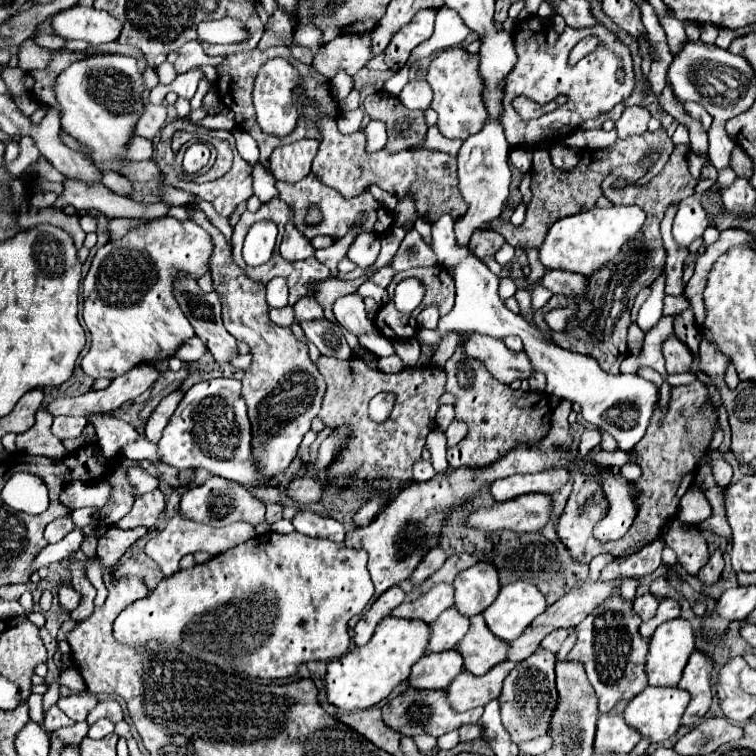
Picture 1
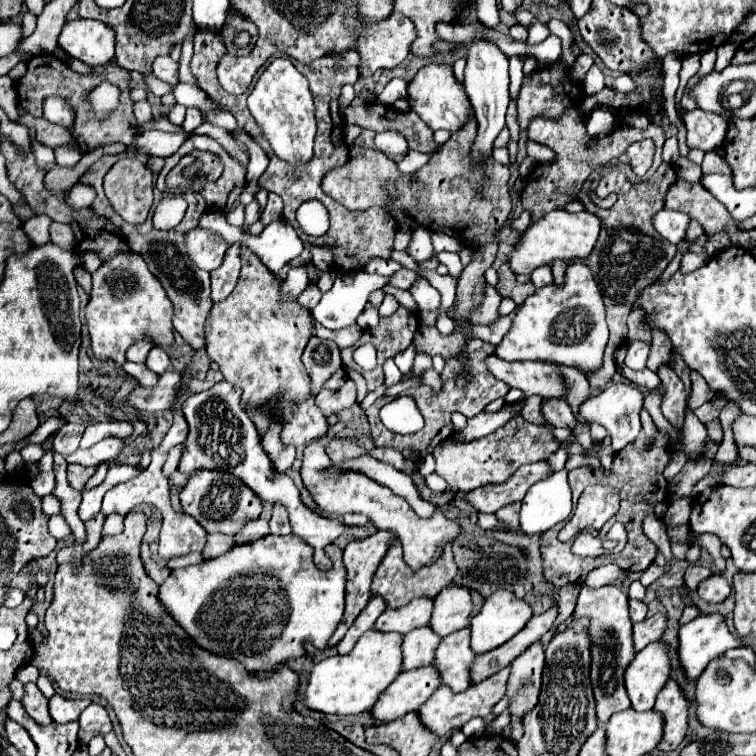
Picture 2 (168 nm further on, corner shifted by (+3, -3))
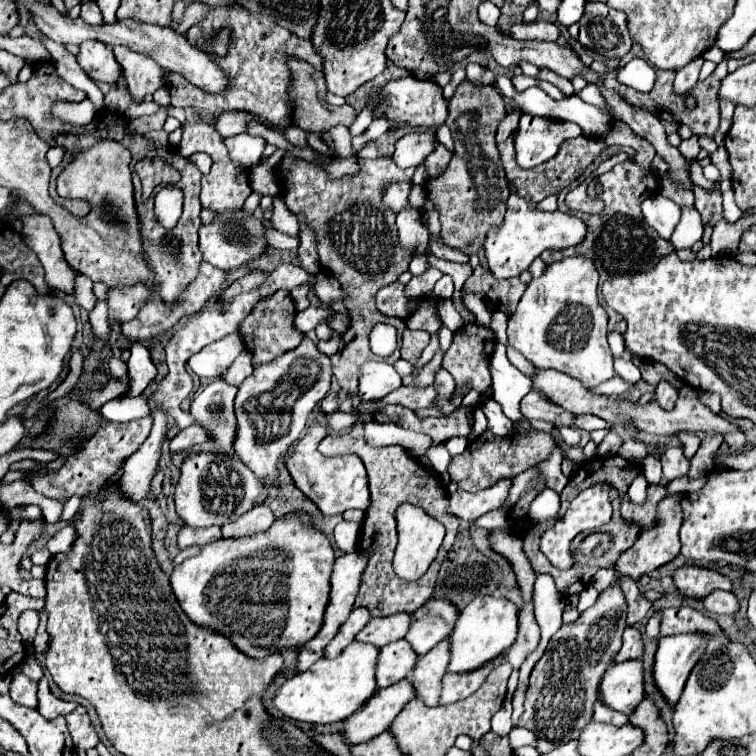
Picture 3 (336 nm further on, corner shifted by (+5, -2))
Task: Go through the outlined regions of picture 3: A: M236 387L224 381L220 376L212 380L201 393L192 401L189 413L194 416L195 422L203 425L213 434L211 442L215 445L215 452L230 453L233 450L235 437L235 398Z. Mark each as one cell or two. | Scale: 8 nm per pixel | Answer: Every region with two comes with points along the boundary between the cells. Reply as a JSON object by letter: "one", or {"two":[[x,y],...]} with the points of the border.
{"A":"one"}

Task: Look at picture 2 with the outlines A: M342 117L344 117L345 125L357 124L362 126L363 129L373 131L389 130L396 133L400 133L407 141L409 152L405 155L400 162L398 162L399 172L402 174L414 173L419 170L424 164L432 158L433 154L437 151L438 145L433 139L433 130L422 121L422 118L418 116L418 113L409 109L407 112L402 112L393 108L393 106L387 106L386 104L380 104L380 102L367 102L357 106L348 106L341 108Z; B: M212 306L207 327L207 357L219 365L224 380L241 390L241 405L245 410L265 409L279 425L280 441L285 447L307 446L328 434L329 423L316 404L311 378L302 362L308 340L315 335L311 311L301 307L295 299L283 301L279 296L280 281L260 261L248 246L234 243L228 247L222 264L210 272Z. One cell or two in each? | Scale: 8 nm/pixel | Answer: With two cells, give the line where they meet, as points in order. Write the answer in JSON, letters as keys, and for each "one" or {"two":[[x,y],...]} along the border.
{"A":{"two":[[436,149],[434,148],[426,152],[409,150]]},"B":{"two":[[241,245],[238,248],[240,268],[235,285],[226,297],[214,302]]}}

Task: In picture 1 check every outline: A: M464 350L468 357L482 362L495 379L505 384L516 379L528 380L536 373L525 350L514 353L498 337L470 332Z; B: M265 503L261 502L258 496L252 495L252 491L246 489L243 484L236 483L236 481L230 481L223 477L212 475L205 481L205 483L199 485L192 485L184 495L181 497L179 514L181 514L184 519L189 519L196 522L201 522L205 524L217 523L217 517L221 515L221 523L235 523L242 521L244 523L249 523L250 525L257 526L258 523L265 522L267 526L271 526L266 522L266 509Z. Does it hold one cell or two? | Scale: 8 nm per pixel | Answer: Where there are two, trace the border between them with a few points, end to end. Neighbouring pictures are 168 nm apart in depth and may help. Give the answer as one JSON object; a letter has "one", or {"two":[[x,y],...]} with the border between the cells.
{"A":"one","B":"one"}

